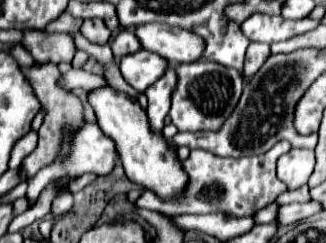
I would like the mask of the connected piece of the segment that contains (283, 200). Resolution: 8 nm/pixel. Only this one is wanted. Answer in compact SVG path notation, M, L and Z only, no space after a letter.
M304 184L298 190L288 190L280 196L280 200L276 200L278 204L290 204L290 202L310 202L310 188Z

